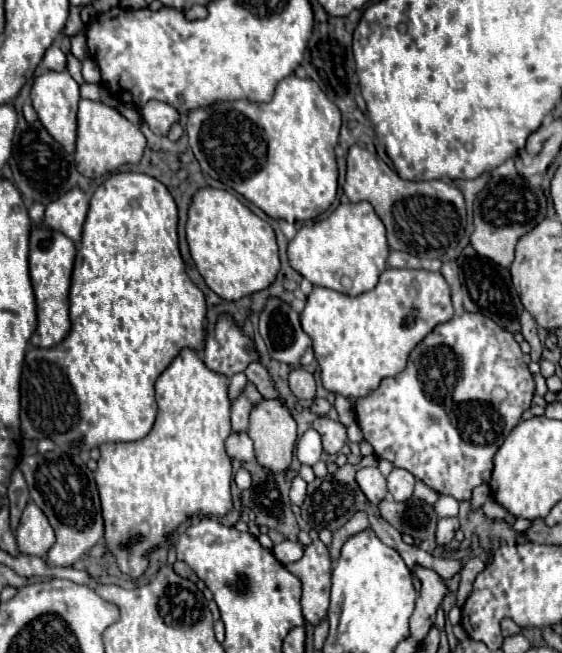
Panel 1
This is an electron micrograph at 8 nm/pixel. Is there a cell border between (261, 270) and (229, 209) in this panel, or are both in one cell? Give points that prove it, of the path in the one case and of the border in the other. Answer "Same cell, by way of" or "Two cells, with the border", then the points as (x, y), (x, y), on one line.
Same cell, by way of (261, 266), (242, 256)

